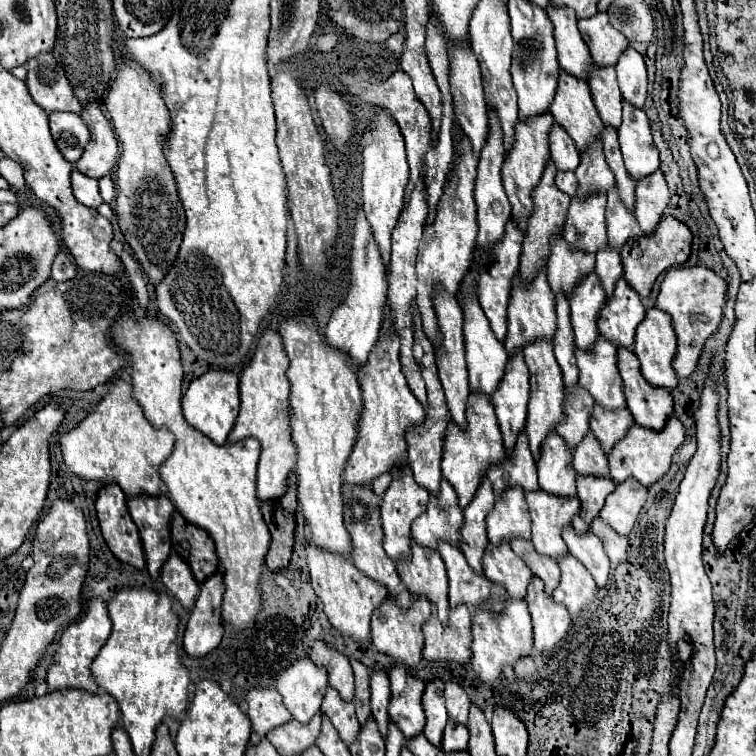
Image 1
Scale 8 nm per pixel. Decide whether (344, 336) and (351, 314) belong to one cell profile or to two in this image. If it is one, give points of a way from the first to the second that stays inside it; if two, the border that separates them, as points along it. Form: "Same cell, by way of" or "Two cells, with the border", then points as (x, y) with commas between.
Same cell, by way of (345, 330)

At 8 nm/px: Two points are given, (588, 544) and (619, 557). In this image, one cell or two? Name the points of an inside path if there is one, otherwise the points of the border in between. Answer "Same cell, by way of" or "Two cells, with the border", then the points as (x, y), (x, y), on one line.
Two cells, with the border (590, 531), (602, 541), (604, 551), (610, 558), (612, 566)

